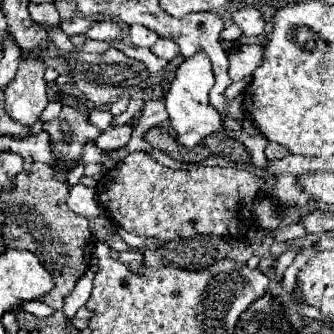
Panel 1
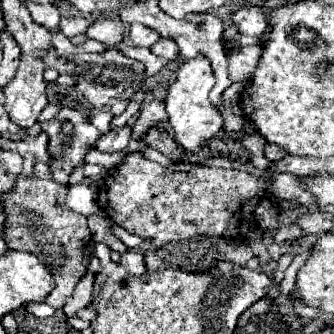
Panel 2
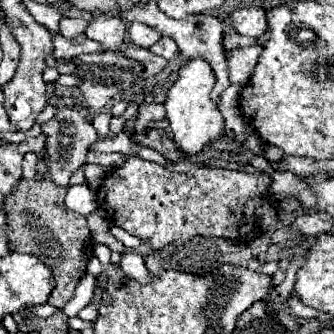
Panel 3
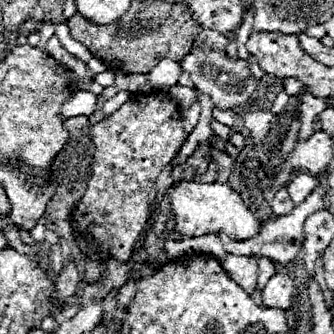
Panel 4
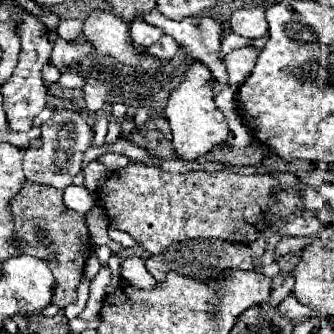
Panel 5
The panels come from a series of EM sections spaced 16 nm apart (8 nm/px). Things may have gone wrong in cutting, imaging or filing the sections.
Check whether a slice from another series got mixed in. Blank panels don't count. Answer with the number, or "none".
none

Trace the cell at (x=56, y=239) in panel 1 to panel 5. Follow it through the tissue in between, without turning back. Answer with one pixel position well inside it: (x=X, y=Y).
(x=47, y=229)

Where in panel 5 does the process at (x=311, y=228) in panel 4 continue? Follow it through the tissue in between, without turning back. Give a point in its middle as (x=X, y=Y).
(x=175, y=3)

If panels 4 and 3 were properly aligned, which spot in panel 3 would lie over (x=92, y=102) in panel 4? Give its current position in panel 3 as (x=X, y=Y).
(x=129, y=259)

